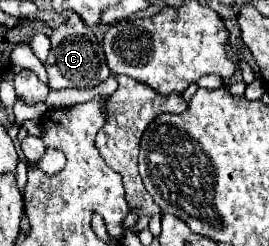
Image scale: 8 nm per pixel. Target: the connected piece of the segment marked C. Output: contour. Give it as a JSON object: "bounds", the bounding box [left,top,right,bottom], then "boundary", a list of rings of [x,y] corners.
{"bounds":[46,16,110,90],"boundary":[[[70,16],[66,20],[66,24],[62,24],[60,28],[56,28],[50,34],[50,54],[46,60],[46,72],[50,78],[50,88],[52,90],[60,90],[60,88],[94,88],[96,84],[104,82],[110,76],[110,70],[106,66],[104,60],[104,50],[102,44],[98,42],[96,34],[92,28],[88,28],[80,16]]]}

